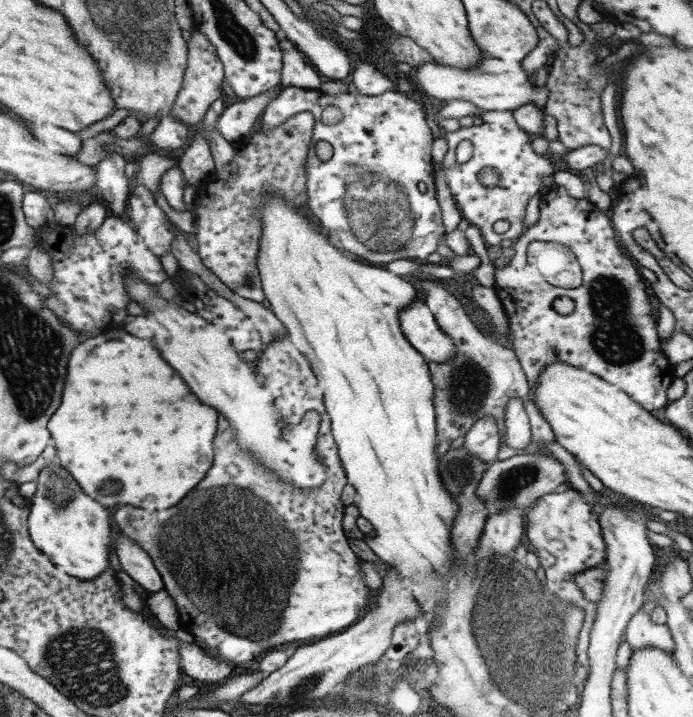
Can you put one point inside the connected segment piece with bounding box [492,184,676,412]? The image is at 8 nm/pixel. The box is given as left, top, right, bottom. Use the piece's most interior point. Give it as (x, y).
(611, 333)

